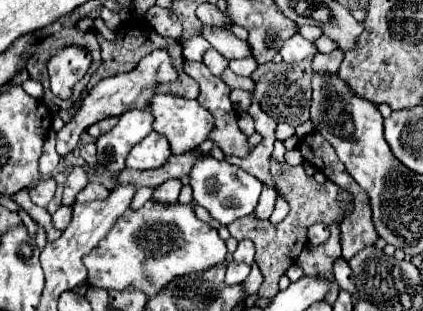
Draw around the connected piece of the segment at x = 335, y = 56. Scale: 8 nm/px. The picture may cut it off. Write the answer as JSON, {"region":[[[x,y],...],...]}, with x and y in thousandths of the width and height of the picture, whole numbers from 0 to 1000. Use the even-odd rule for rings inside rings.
{"region":[[[799,154],[780,174],[757,174],[752,167],[738,186],[738,219],[742,219],[742,232],[799,232],[799,219],[809,206],[809,186],[813,186],[813,174],[799,167]]]}

